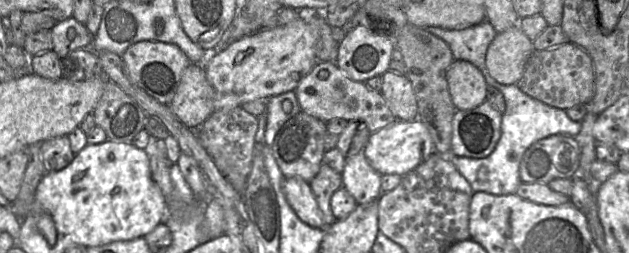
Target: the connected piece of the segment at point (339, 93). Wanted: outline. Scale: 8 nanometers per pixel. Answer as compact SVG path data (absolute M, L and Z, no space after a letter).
M318 62L296 87L295 93L302 111L325 122L335 118L348 122L359 120L374 133L397 120L381 92L369 89L364 82L351 80L335 62Z

